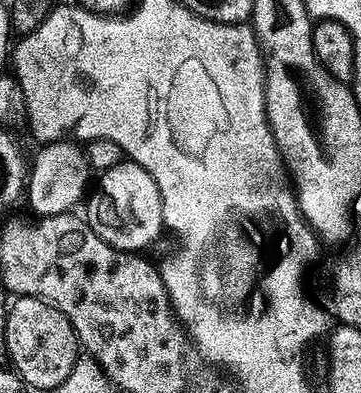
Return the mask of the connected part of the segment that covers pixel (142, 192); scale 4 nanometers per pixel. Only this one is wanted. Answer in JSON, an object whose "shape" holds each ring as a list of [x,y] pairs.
{"shape":[[[128,160],[120,161],[110,170],[102,172],[101,183],[98,184],[93,199],[92,194],[88,199],[87,221],[89,227],[115,249],[145,252],[163,234],[165,221],[161,193],[155,180],[151,180],[151,176],[139,164]]]}

